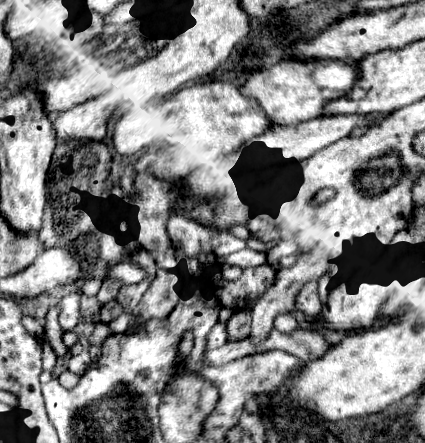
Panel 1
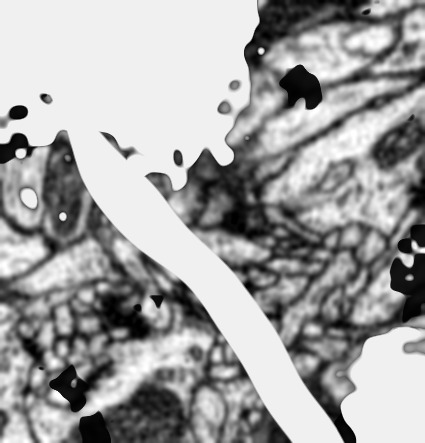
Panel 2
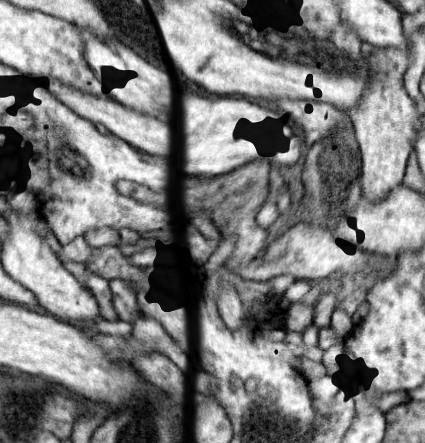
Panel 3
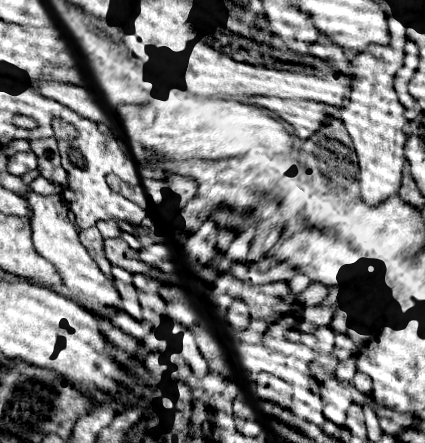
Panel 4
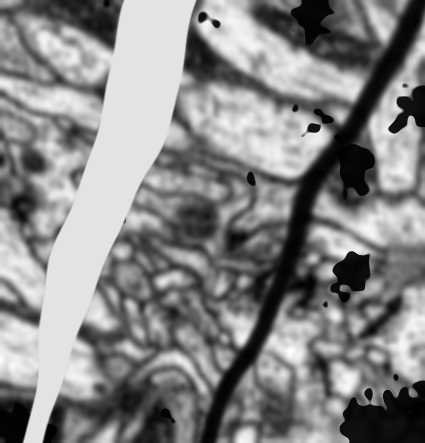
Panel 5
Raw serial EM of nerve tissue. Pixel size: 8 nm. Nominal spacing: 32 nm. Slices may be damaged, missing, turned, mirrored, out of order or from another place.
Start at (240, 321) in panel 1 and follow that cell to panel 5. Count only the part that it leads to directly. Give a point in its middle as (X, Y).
(227, 359)

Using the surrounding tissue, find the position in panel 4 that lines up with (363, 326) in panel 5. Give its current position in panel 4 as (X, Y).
(350, 348)

